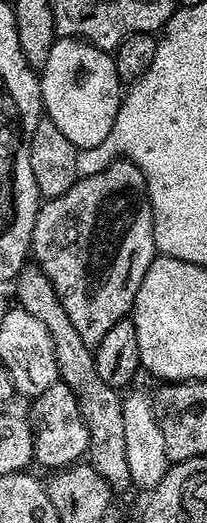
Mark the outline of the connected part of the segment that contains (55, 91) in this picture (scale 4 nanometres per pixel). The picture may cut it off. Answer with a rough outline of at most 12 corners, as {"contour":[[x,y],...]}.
{"contour":[[57,37],[39,70],[44,116],[99,147],[123,83],[112,52]]}

